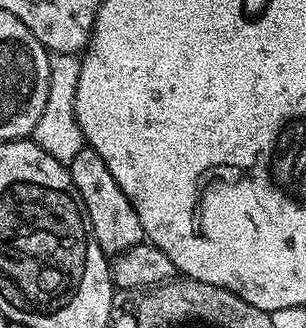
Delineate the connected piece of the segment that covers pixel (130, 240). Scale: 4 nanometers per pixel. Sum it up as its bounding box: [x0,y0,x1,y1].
[67,147,145,254]

